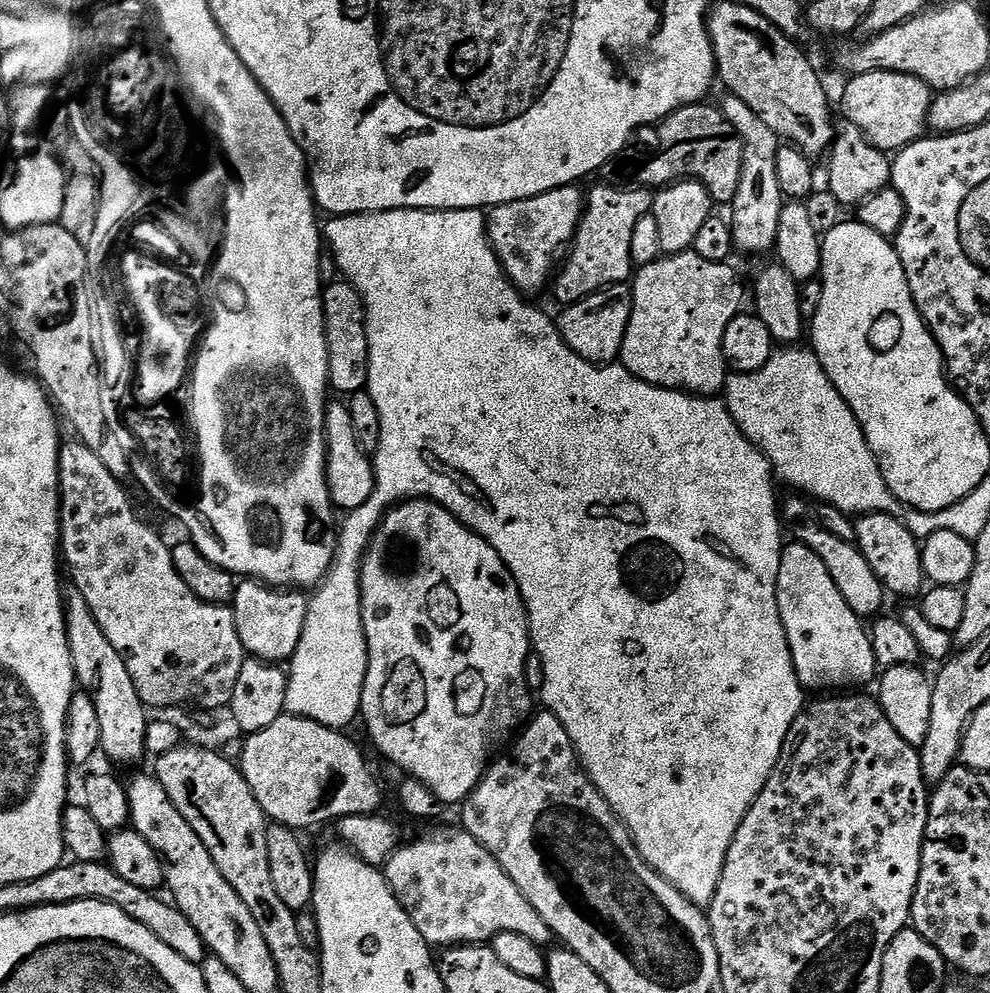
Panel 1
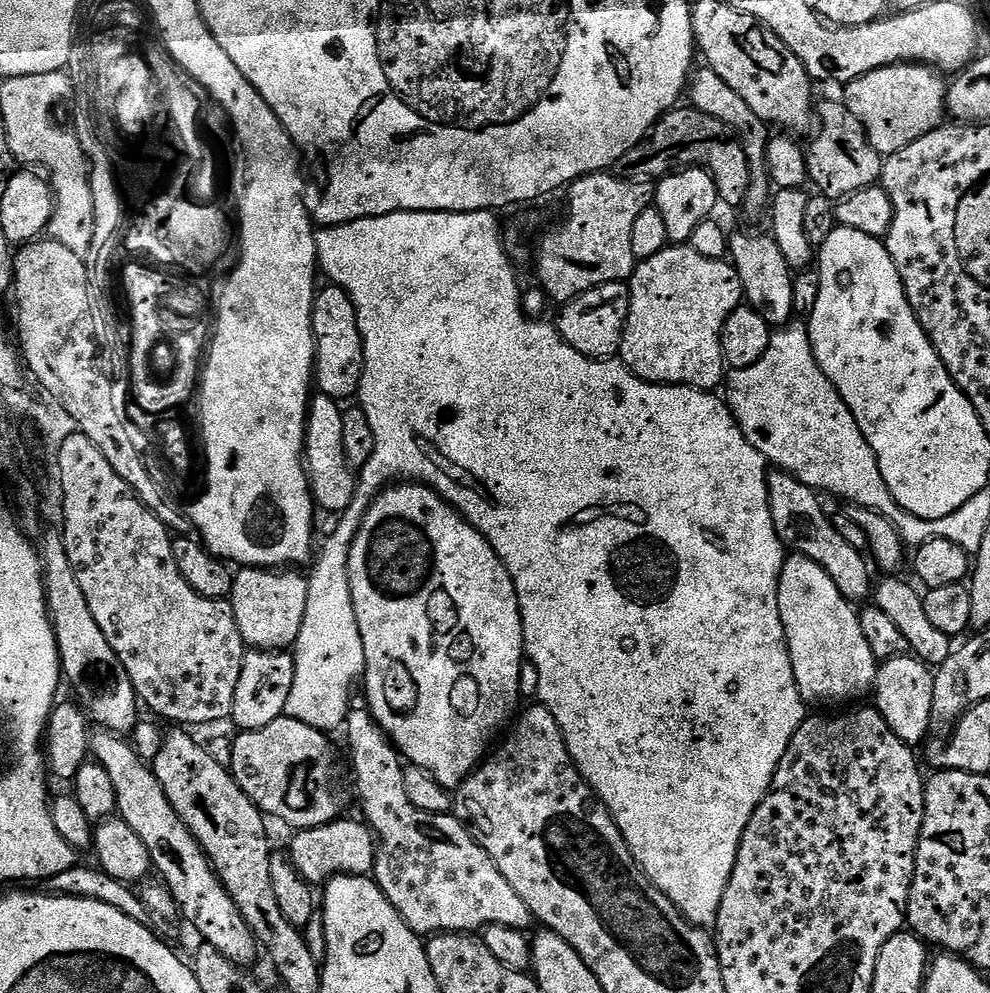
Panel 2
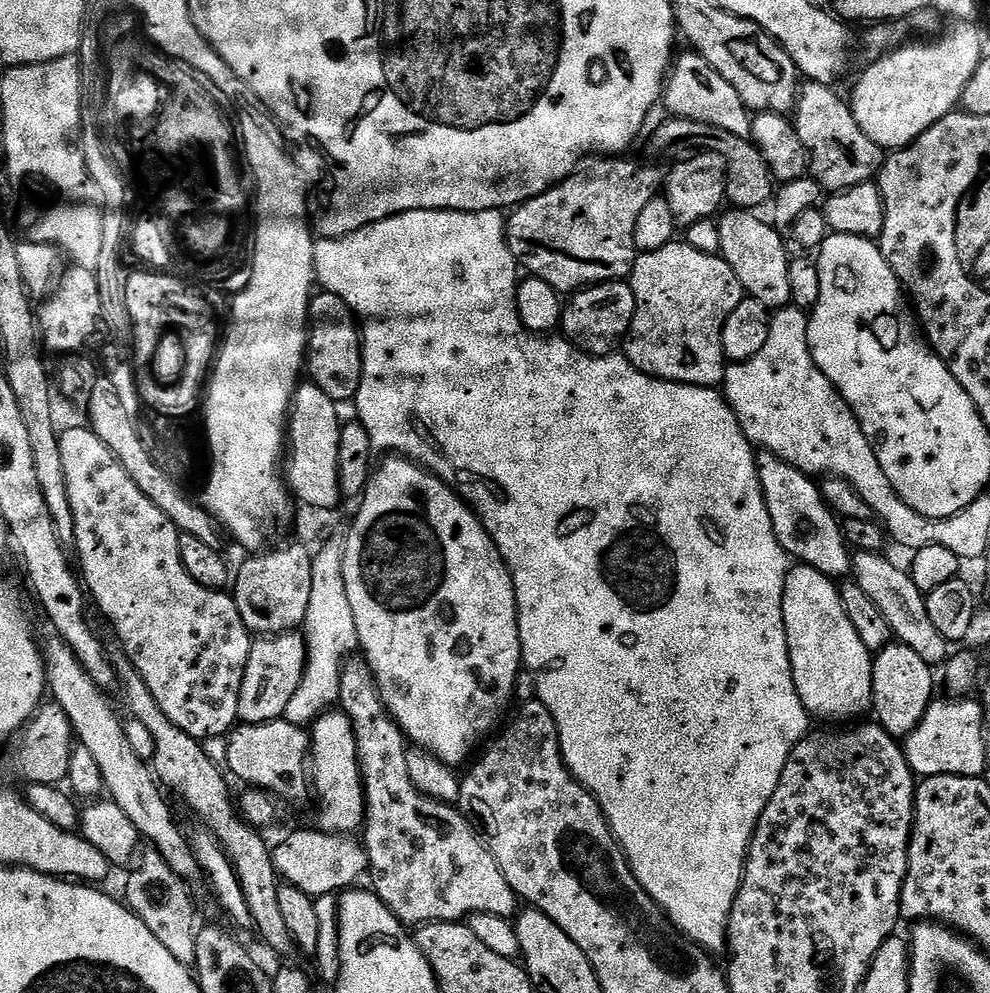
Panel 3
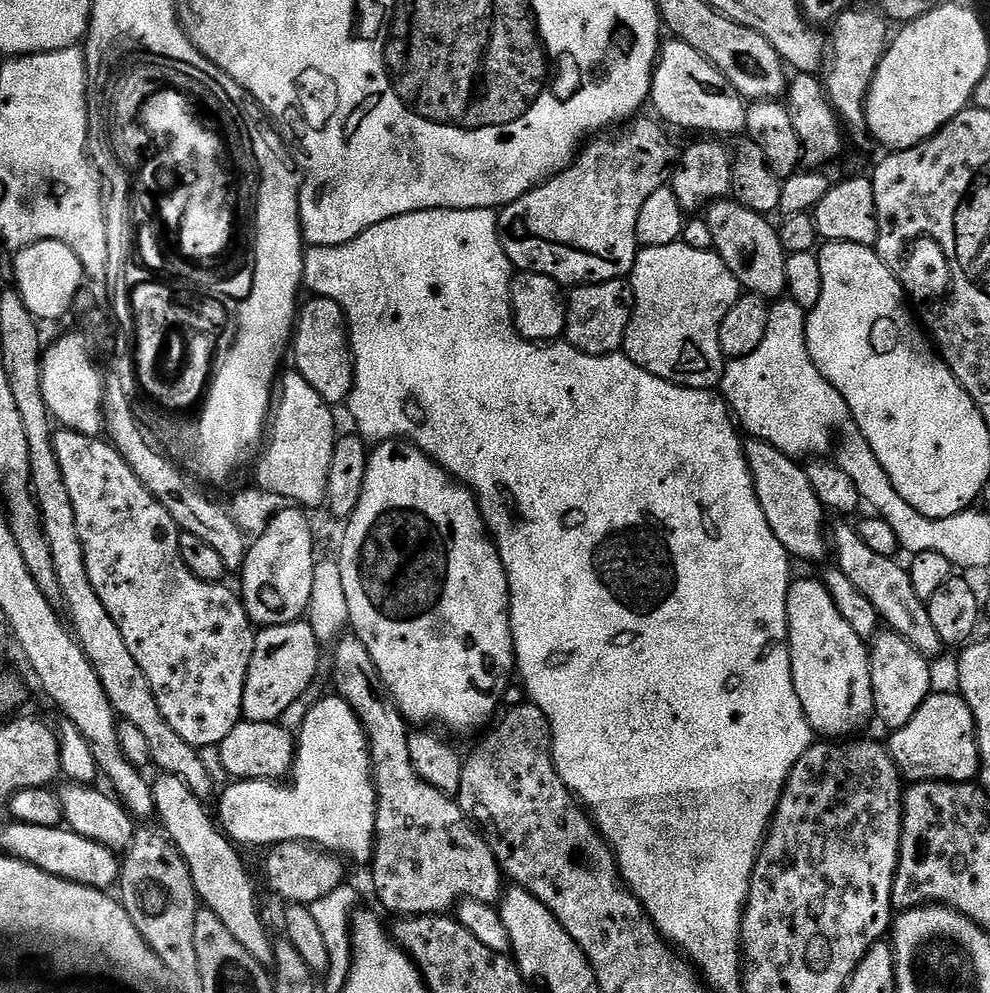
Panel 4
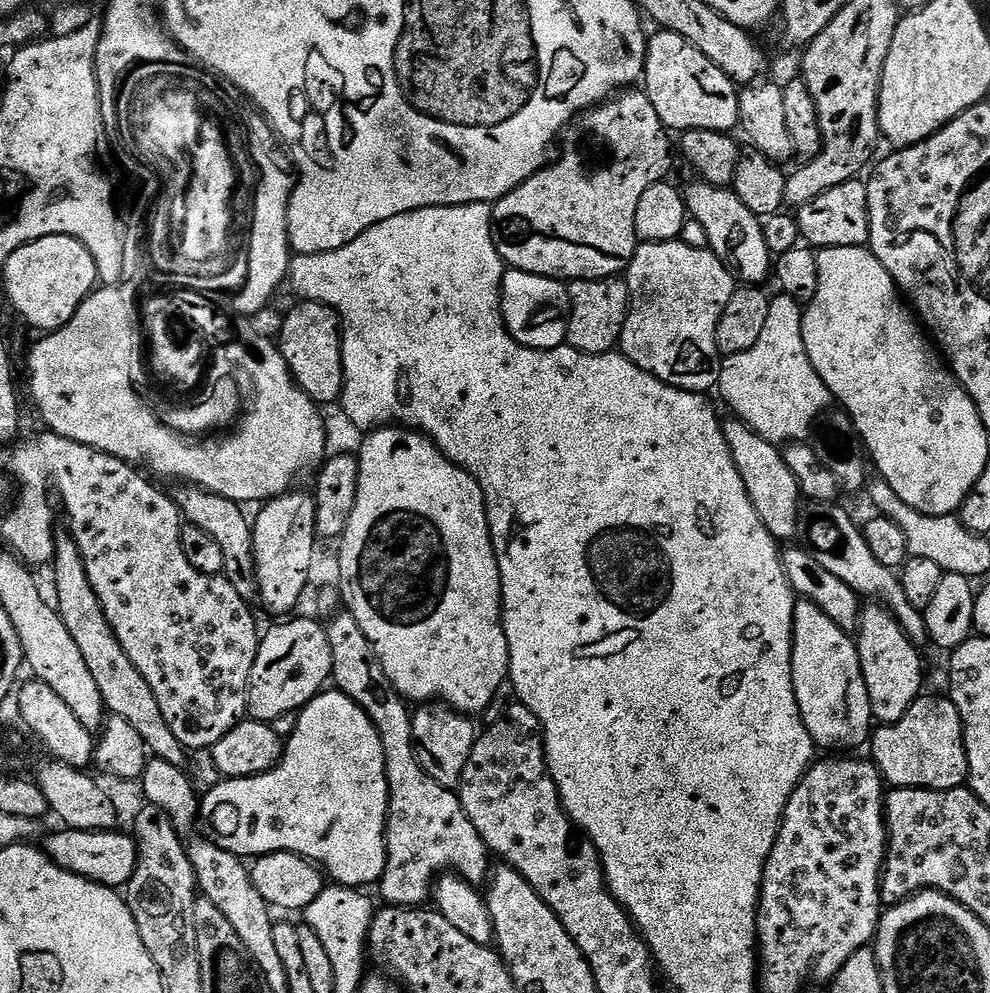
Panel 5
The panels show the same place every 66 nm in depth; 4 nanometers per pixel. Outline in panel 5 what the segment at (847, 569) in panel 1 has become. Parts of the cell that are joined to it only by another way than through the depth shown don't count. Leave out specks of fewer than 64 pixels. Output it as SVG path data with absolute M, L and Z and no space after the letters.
M728 418L723 421L723 425L726 446L730 446L734 466L738 466L738 474L742 474L742 482L746 482L746 494L750 494L750 502L754 502L754 510L758 518L762 518L762 526L766 526L768 533L777 542L795 541L792 539L800 528L802 497L798 478L790 474L790 466L786 466L783 451L752 431L752 427L745 420Z

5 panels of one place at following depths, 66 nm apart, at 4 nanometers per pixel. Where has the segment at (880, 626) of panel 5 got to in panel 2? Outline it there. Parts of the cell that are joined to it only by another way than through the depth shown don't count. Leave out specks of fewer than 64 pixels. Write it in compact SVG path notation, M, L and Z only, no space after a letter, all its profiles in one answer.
M911 654L883 661L876 669L874 706L882 718L886 718L886 726L890 726L890 730L894 730L894 734L898 734L898 738L902 738L902 742L909 746L923 745L929 739L927 736L932 728L931 707L935 680L933 673L929 665L923 664Z

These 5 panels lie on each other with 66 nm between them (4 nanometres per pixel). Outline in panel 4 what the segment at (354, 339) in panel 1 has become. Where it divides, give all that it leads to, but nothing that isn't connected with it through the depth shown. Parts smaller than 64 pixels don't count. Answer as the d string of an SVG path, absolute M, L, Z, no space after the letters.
M325 296L308 299L312 300L306 301L305 304L303 301L296 317L294 335L290 341L290 356L296 359L295 371L300 372L302 378L306 378L306 382L310 382L310 386L314 390L318 390L318 394L322 394L322 398L327 404L343 405L352 392L354 370L356 369L352 358L352 345L348 342L348 326L344 318L344 311L338 302Z

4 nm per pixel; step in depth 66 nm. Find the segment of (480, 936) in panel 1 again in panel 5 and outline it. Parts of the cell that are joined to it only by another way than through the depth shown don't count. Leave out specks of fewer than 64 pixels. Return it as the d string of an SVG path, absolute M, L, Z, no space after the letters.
M347 610L337 611L329 620L332 621L327 621L326 627L332 647L331 683L366 710L382 738L382 750L386 754L386 866L378 881L383 903L397 908L427 905L437 879L445 874L455 874L473 886L483 885L490 876L488 847L482 842L478 830L474 830L474 822L470 822L459 795L434 782L434 778L422 770L412 741L409 705L390 678L386 678L382 662L378 662L378 654L374 654L374 646L370 646L370 638L362 634L362 626L354 622Z

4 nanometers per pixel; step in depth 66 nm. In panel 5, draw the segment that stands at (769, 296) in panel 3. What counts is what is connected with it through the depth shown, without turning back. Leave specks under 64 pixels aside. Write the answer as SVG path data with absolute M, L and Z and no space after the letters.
M695 182L683 189L688 215L706 229L708 248L726 265L741 285L760 286L774 272L774 257L766 246L766 234L761 217L755 216L738 198L731 187L716 188L712 184Z

